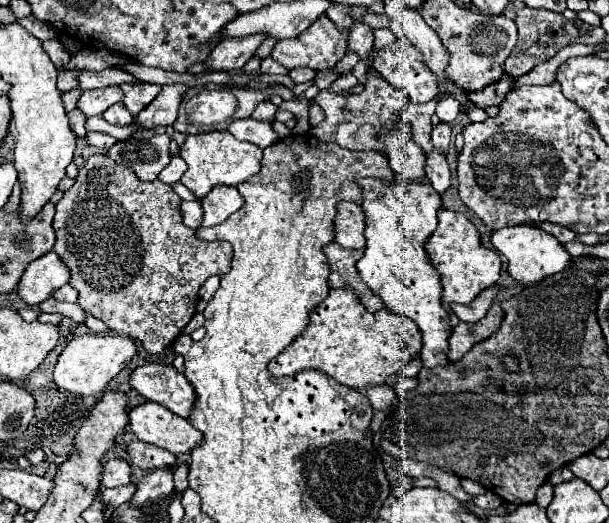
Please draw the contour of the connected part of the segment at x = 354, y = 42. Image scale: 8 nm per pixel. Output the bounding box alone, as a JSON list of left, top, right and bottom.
[349,22,373,58]

